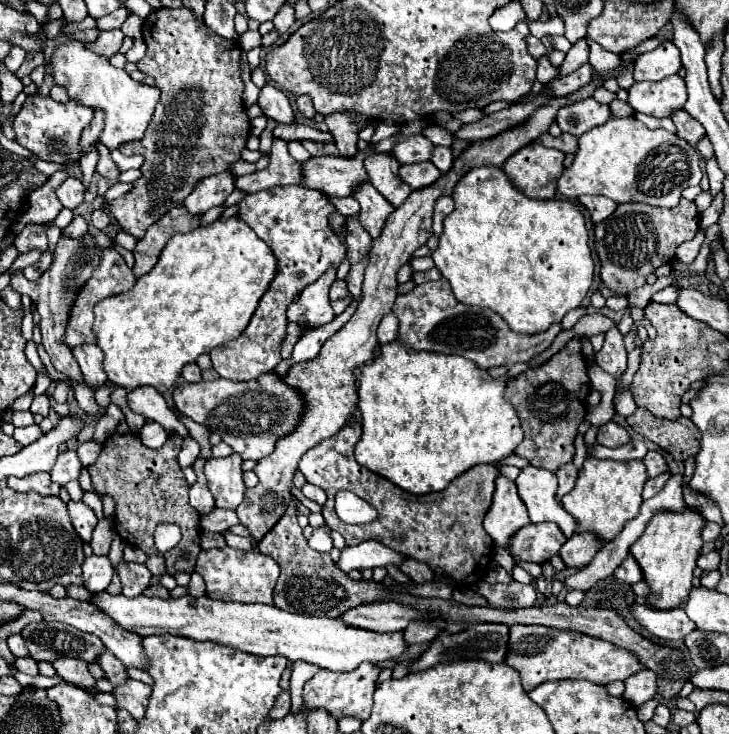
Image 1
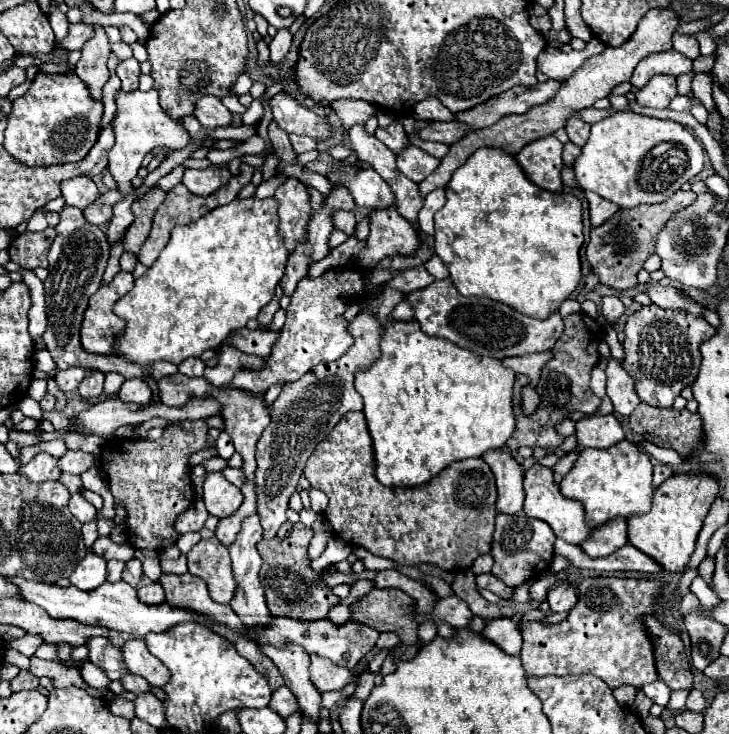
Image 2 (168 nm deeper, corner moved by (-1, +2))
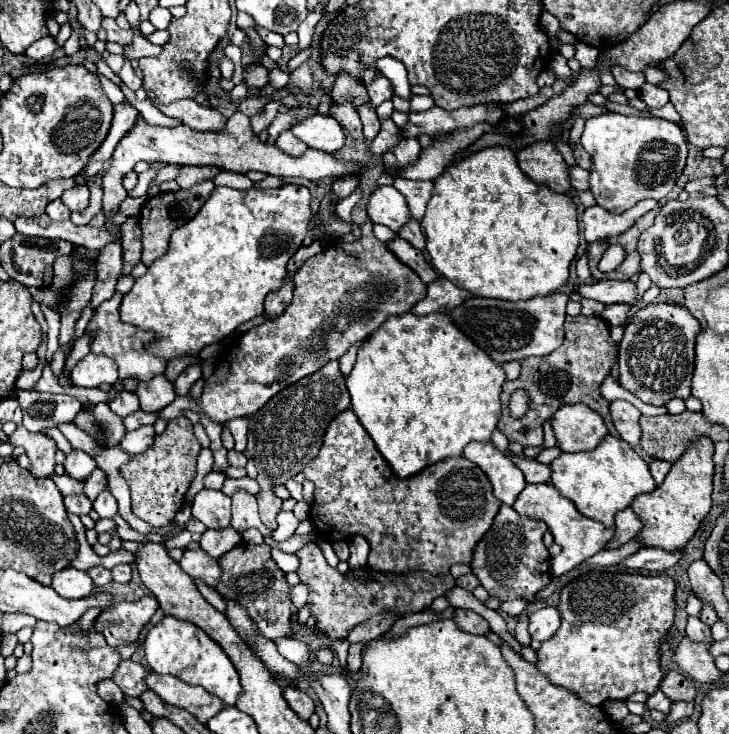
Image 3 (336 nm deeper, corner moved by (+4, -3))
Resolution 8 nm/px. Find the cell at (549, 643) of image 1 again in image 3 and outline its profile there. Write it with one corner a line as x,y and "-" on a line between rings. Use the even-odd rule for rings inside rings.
591,571
571,581
561,589
561,627
557,633
543,641
537,649
537,669
555,685
571,687
585,701
601,705
607,699
627,699
629,695
643,691
647,695
655,693
661,683
659,667
659,647
673,625
675,615
675,581
667,575
643,577
629,573
609,573

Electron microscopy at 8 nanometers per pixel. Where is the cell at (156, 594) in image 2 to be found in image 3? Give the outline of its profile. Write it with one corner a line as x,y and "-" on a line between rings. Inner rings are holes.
143,597
139,601
123,601
111,613
103,613
97,621
97,631
103,633
111,647
135,643
143,625
159,609
155,597

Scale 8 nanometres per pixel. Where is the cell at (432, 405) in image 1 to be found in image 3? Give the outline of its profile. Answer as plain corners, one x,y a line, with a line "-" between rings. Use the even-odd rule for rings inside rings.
413,313
389,317
359,349
353,371
347,377
347,389
353,403
351,409
399,479
413,477
441,459
461,457
471,441
489,443
501,417
499,393
503,383
505,371
501,365
495,365
487,353
473,341
467,341
467,337
463,337
447,317
439,317
439,313
423,317
415,317

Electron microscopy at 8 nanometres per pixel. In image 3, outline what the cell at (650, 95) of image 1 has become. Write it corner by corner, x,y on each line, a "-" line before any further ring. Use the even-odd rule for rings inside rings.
645,83
643,89
639,89
639,99
647,107
663,107
669,101
669,93
663,87
659,87
659,85

